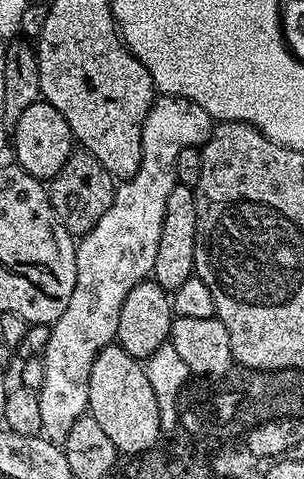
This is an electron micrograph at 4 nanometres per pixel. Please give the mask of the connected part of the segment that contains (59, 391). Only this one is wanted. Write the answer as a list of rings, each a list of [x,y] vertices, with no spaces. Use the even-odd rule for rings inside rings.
[[[159,95],[153,106],[148,110],[148,118],[144,118],[142,131],[142,157],[135,176],[123,180],[114,189],[112,206],[92,226],[92,230],[83,232],[77,241],[76,254],[76,286],[72,290],[72,298],[68,302],[68,310],[60,314],[60,318],[50,329],[48,346],[41,357],[44,362],[44,386],[38,394],[40,402],[40,422],[46,439],[55,442],[65,441],[68,430],[81,416],[87,415],[88,378],[92,370],[92,362],[96,362],[96,354],[108,344],[115,343],[120,326],[120,309],[124,306],[124,298],[137,284],[142,283],[153,273],[156,262],[156,246],[160,246],[160,234],[164,230],[164,210],[168,206],[168,194],[172,194],[176,183],[176,158],[180,150],[198,148],[210,139],[216,121],[204,110],[204,106],[196,106],[183,96]]]

